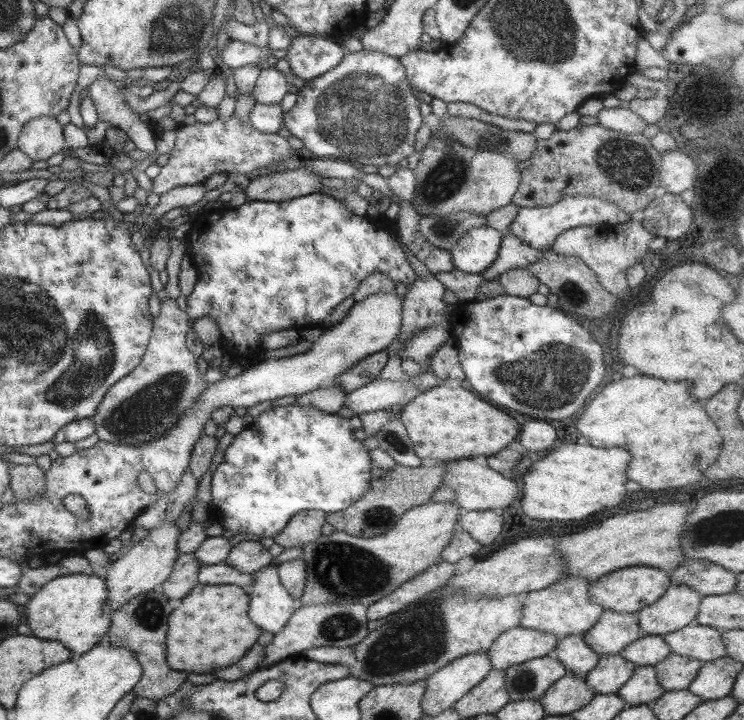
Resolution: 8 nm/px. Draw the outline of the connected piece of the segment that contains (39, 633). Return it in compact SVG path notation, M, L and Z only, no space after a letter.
M83 573L59 575L43 584L37 594L25 604L25 620L31 636L41 640L57 640L74 658L96 646L110 627L112 611L107 606L104 579Z

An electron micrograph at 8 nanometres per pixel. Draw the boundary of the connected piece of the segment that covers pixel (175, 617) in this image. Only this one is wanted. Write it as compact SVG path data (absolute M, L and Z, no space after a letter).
M197 583L181 600L181 606L169 614L167 630L167 664L175 671L195 672L195 680L209 679L209 672L235 664L247 648L251 648L259 636L259 628L247 618L249 596L241 587L222 585L202 585Z

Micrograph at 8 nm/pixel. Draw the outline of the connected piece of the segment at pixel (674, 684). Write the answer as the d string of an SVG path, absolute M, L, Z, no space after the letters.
M670 652L652 667L657 675L657 683L663 687L663 690L678 691L688 688L701 665L701 661Z

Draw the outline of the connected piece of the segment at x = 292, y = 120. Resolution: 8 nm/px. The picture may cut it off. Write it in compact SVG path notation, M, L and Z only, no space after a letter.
M345 52L339 64L329 72L307 80L298 89L295 104L283 115L283 125L303 143L303 155L319 159L333 158L353 164L402 165L414 151L415 132L421 124L419 104L423 98L414 92L398 57L381 52Z

